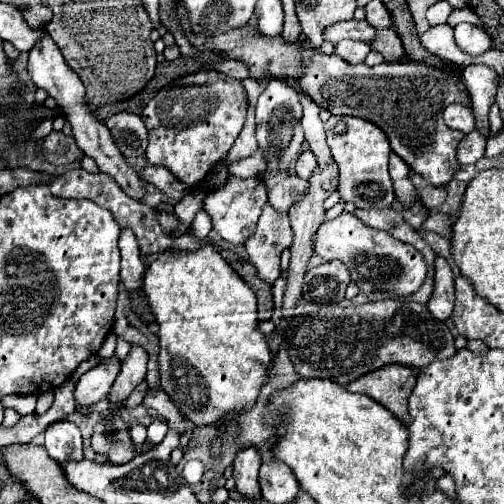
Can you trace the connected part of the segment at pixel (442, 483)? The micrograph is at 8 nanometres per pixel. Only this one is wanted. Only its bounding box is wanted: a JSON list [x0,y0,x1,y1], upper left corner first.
[438,475,456,501]

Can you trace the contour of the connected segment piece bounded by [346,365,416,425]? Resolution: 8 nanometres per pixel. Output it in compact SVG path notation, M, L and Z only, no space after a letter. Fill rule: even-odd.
M388 365L386 369L378 369L366 377L360 377L358 381L352 381L346 389L372 397L408 425L412 419L408 413L408 397L416 385L416 375L412 379L412 373L414 371L404 365ZM408 381L410 387L406 387Z

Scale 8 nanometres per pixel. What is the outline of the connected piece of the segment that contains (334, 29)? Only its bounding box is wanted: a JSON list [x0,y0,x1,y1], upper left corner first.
[326,21,378,43]

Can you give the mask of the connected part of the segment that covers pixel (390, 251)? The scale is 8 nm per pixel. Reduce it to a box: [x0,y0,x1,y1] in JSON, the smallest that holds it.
[314,213,426,295]

